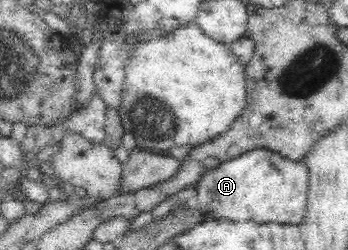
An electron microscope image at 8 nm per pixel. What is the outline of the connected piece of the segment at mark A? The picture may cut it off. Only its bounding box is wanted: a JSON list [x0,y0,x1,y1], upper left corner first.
[194,148,308,225]

